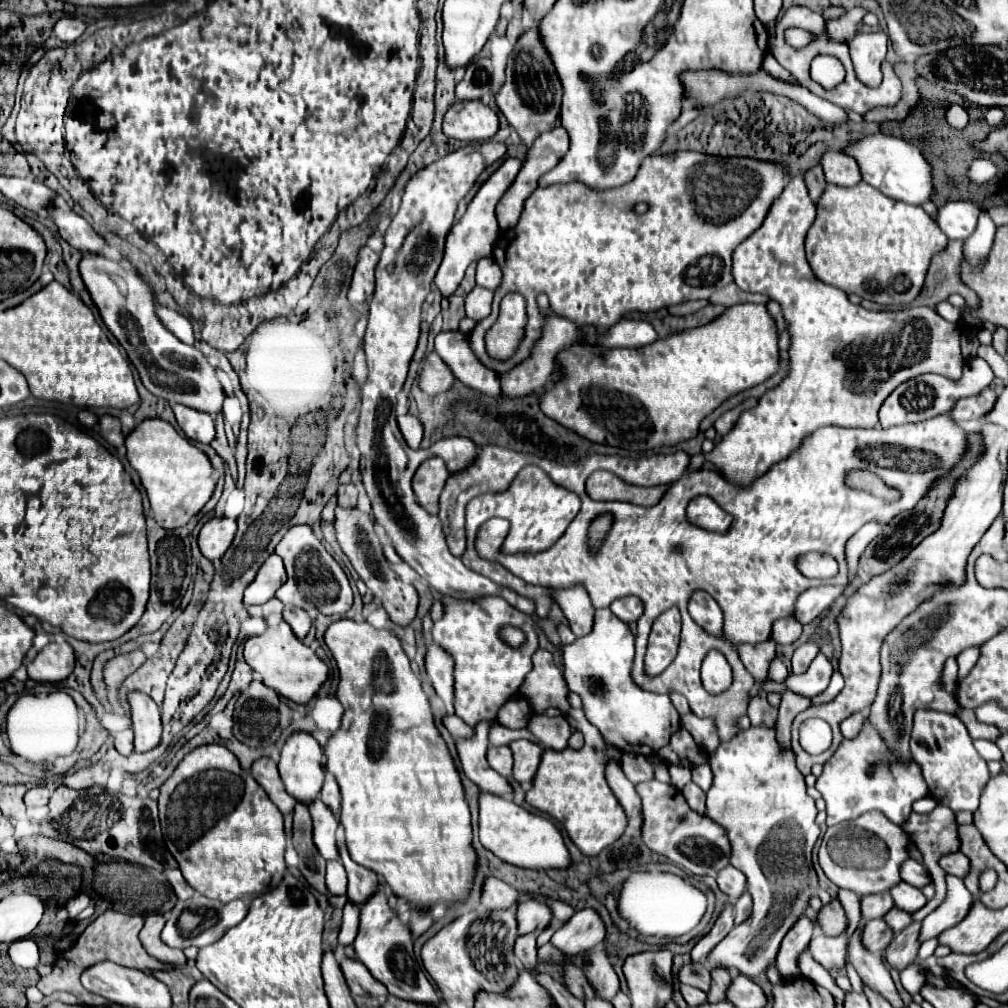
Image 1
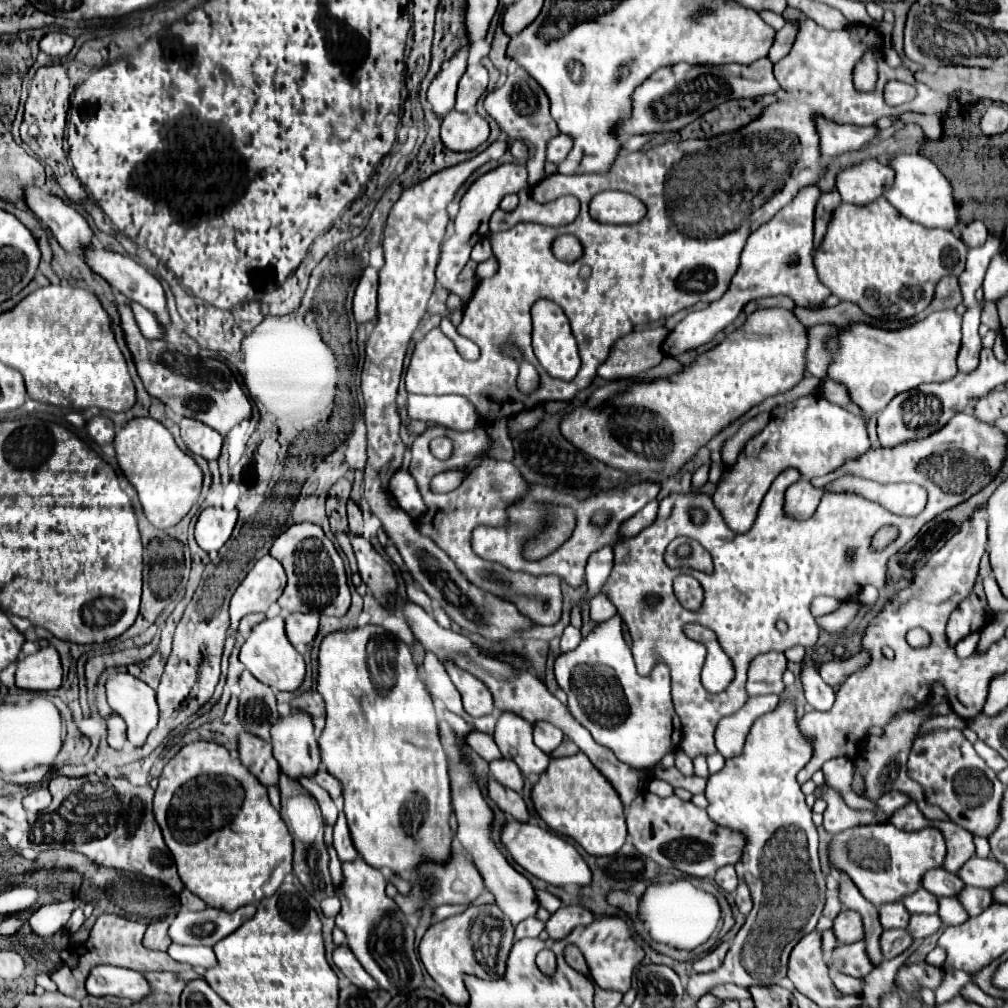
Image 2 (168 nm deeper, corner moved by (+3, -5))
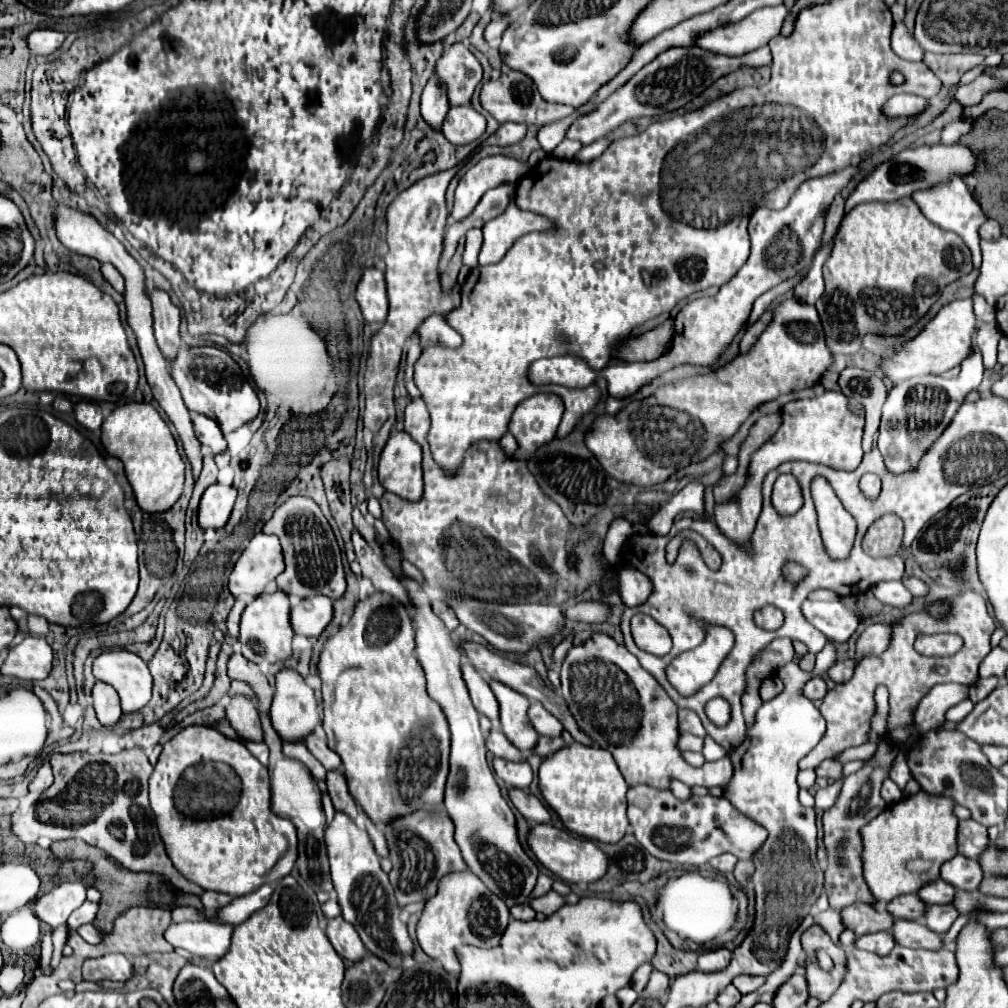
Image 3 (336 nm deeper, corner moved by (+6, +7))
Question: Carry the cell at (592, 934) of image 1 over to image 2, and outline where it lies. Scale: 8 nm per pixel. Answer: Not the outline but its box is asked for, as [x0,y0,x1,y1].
[545,906,595,942]

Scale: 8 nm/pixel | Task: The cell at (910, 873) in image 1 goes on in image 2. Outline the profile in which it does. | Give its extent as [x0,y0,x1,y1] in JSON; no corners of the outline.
[921,868,963,896]

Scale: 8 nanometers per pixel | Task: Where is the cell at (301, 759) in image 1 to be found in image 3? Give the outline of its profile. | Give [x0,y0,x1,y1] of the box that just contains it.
[270,670,318,740]

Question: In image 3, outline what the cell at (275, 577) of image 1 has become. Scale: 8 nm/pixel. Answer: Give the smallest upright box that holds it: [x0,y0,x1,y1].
[228,532,284,596]

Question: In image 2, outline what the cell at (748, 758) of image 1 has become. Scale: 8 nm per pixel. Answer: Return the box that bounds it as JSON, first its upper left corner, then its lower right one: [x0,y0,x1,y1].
[687,700,825,1000]

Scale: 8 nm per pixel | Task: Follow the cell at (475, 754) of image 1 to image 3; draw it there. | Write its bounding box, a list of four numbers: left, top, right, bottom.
[510,790,552,824]

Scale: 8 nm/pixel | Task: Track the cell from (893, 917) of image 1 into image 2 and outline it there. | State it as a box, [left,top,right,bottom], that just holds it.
[907,914,943,940]

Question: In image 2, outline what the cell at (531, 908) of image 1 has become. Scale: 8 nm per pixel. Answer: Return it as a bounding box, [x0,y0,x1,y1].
[451,760,539,926]

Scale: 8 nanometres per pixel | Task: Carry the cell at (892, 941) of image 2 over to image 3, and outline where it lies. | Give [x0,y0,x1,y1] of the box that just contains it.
[892,920,944,950]

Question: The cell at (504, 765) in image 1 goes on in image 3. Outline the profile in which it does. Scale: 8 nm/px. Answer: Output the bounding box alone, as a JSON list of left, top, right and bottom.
[492,758,532,790]

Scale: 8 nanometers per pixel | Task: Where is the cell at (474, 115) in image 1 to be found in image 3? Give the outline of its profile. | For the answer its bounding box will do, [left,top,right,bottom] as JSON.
[442,104,486,146]

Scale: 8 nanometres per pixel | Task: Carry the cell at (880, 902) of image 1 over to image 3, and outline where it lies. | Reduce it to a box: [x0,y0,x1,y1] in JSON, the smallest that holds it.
[886,894,926,922]

